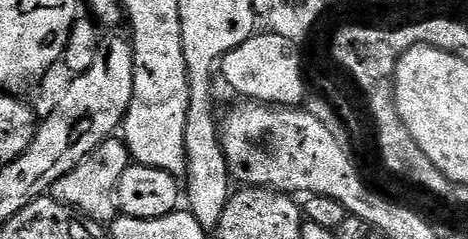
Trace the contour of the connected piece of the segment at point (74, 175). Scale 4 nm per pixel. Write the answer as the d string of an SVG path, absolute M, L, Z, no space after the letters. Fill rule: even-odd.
M114 135L107 138L83 163L75 163L67 175L55 179L51 195L59 203L79 211L84 217L90 217L92 221L102 223L112 223L119 215L117 207L117 188L119 187L119 178L122 177L123 171L131 163L129 148L125 146L124 140L120 136Z

